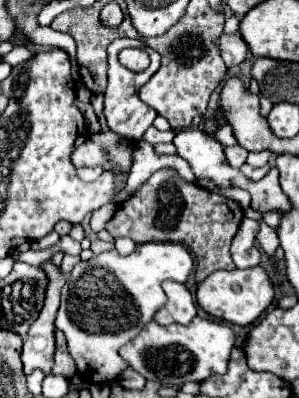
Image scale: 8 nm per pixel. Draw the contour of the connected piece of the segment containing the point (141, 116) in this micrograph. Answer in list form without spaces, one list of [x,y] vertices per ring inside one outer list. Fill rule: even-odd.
[[[121,38],[121,40],[115,40],[115,42],[109,44],[107,56],[109,56],[109,84],[107,84],[107,90],[105,90],[105,118],[107,118],[109,130],[113,130],[115,134],[121,134],[123,138],[141,140],[141,136],[145,134],[145,130],[153,124],[157,112],[139,100],[139,88],[143,84],[147,84],[147,78],[151,78],[159,70],[159,54],[153,48],[149,48],[143,40]],[[123,48],[141,48],[141,50],[145,50],[149,54],[149,58],[151,58],[149,68],[143,70],[143,72],[131,72],[131,70],[123,68],[119,64],[119,60],[117,60],[117,54]]]

